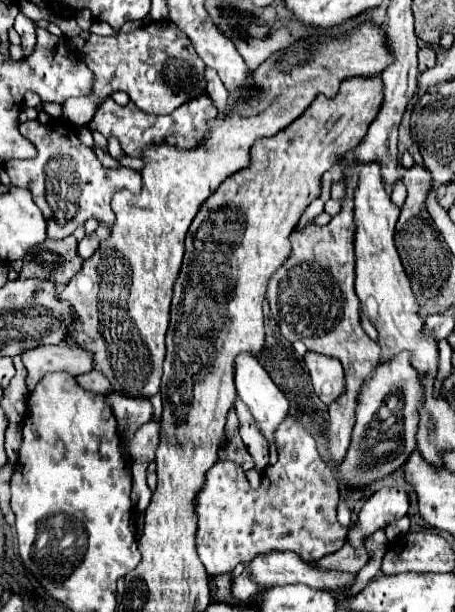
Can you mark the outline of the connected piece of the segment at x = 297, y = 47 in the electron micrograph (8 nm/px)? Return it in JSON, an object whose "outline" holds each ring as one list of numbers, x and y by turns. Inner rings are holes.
{"outline":[[370,19,364,21,360,27,356,27,356,29,352,29,352,31,346,31,346,33,340,35,340,37,332,37,332,33,326,31,326,29,316,29,310,37,300,39,300,41,294,41,288,49,270,55,270,57,254,71,254,77,252,77,254,81,252,81,252,83,254,83,262,93,256,95,256,97,238,99,238,101,236,101,236,107,234,107,234,111,232,111,232,115,228,115,228,117,224,117,224,119,212,121,212,123,210,123,210,135,204,137,204,145,202,145,200,149,196,149,196,151,184,151,184,153,182,153,182,151,176,151,176,149,172,149,172,147,160,145,160,147,148,147,148,151,144,151,144,155,142,155,142,159,144,159,144,169,140,171,142,177,144,177,142,193,136,195,136,197,132,197,128,191,118,191,118,195,112,197,112,211,116,213,116,221,112,223,112,237,110,237,108,241,104,241,104,243,98,247,98,251,96,251,88,261,84,261,86,265,74,275,74,279,72,279,72,281,66,285,66,289,62,289,62,293,60,293,60,301,68,301,68,303,74,307,76,315,80,315,80,325,72,325,70,337,68,337,68,339,70,339,72,343,78,343,82,349,86,349,86,351,92,353,94,369,100,371,100,373,104,373,104,377,112,383,112,387,114,387,116,393,126,395,126,397,144,397,144,399,148,399,148,397,152,397,152,395,156,395,156,393,160,391,162,361,164,361,164,355,166,355,166,343,164,343,164,339,166,339,166,331,168,331,168,325,170,325,170,299,172,299,172,287,174,287,174,281,176,281,176,277,178,277,178,273,180,273,180,267,182,267,182,259,184,259,184,239,186,239,188,227,192,225,192,219,196,217,196,213,200,211,200,207,204,205,204,201,216,191,216,187,218,187,228,175,232,175,234,171,240,171,240,169,248,167,248,163,250,163,250,155,248,155,248,153,250,153,252,143,254,143,258,137,270,137,270,135,276,135,278,131,282,131,284,127,288,127,296,117,300,117,300,115,306,111,306,107,314,101,314,97,316,97,318,93,324,93,326,97,332,97,332,95,336,95,336,91,338,91,338,87,340,87,340,83,342,83,344,79,348,79,348,77,358,77,358,75,362,75,362,77,366,77,366,75,378,75,378,73,382,73,386,67,390,67,392,61,394,61,394,53,392,53,392,49,390,49,390,43,388,43,388,37,386,37,384,27,382,27,382,25,376,25,376,23,370,21]]}

